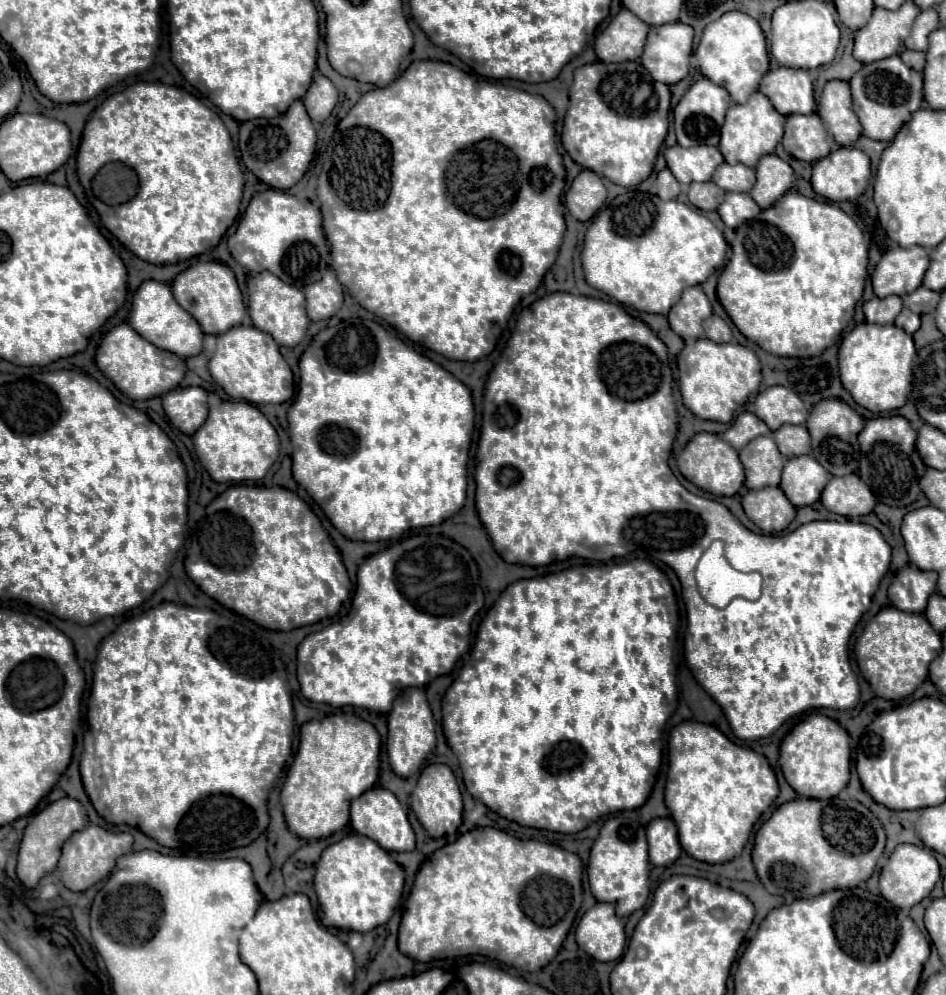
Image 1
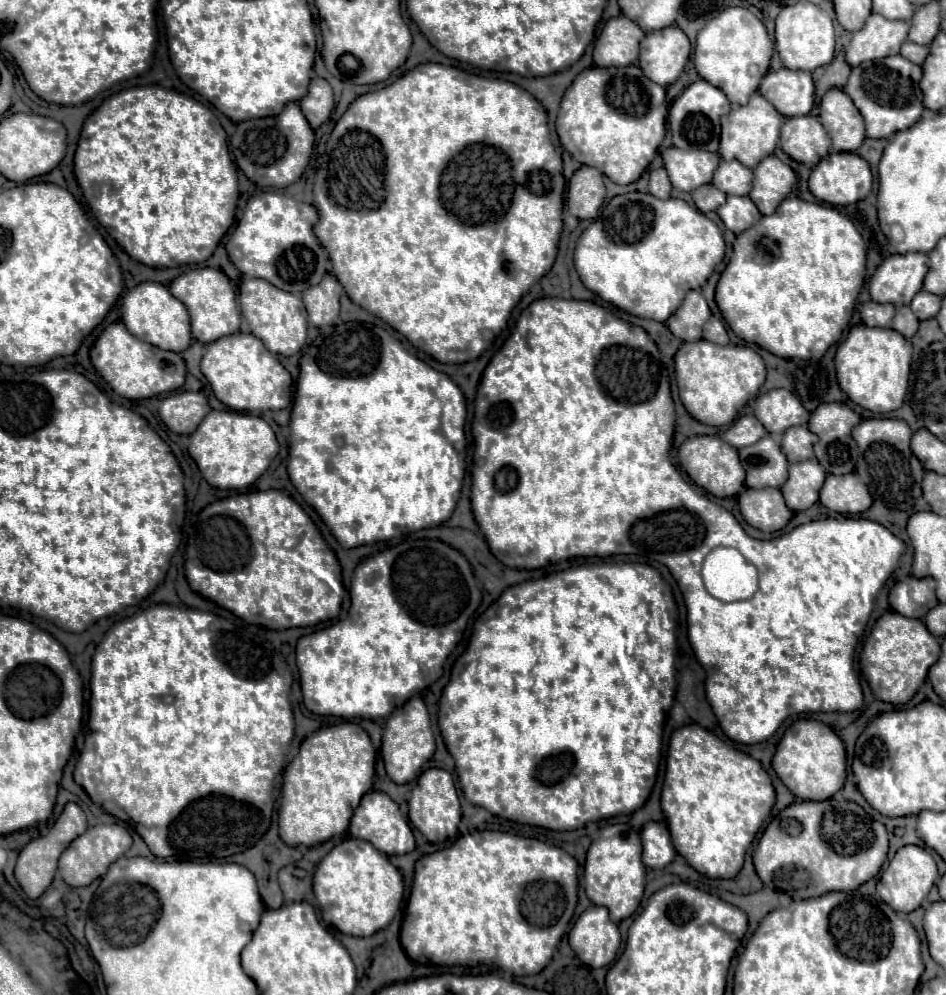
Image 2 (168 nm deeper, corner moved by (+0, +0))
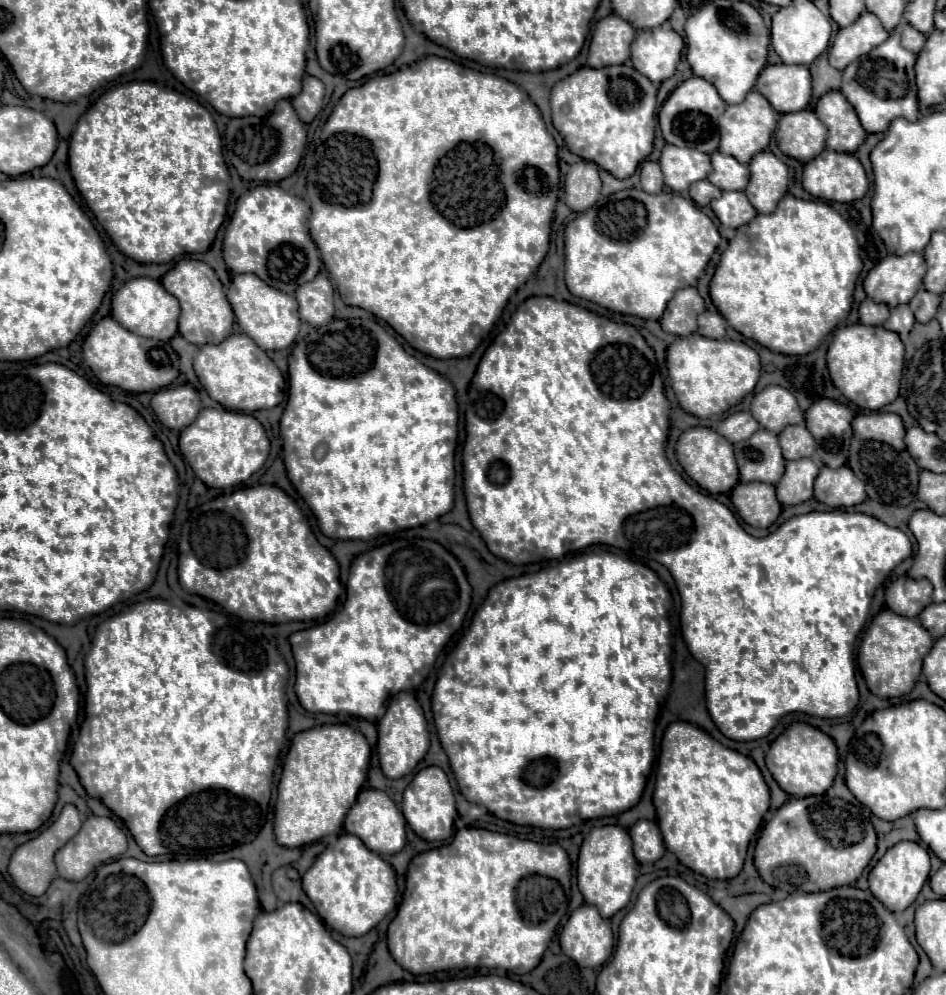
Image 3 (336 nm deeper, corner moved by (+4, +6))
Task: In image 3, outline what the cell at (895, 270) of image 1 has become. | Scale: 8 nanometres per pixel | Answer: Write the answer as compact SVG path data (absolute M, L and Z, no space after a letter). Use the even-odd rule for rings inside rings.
M908 252L904 256L886 256L866 276L864 290L874 302L886 302L890 308L910 302L922 286L926 262L922 254Z

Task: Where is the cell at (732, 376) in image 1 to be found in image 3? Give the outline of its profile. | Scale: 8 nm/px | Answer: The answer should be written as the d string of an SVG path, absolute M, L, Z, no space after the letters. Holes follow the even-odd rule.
M700 334L676 338L668 346L668 374L680 406L698 418L724 414L754 390L760 376L760 356L754 348L734 340L712 340Z

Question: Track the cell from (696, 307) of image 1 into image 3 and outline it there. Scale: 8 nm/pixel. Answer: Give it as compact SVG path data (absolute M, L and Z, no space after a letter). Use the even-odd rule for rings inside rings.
M682 288L668 302L668 308L660 318L662 330L676 336L690 336L696 332L696 318L704 310L704 300L696 288Z

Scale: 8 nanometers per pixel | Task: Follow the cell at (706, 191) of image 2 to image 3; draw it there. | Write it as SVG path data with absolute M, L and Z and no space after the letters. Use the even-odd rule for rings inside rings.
M700 180L700 182L694 182L694 186L690 186L690 196L698 206L708 206L714 198L720 198L720 194L722 190L710 184L708 180Z

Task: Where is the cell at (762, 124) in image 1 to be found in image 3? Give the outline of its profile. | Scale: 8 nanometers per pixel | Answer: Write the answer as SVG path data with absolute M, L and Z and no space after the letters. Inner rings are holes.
M752 90L744 98L744 102L726 106L722 118L718 118L718 130L720 130L720 148L718 150L722 154L730 154L730 156L738 158L738 162L742 162L742 164L748 164L754 154L768 148L770 138L776 132L776 110L770 106L770 102L766 98L762 98L762 94L758 94L758 90Z

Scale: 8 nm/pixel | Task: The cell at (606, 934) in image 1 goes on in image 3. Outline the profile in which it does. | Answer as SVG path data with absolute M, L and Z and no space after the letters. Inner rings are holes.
M582 904L564 924L560 944L564 954L574 958L578 966L598 968L610 958L614 938L608 920L598 914L598 908Z

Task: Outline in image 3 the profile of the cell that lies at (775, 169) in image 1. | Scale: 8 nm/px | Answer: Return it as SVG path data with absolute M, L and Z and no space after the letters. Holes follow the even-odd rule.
M766 150L756 154L748 168L750 184L744 192L760 214L770 214L788 190L788 166Z

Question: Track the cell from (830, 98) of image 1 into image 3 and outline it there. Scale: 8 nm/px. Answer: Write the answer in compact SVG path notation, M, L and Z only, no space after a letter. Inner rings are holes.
M832 90L826 92L816 104L816 116L828 128L828 148L838 152L856 152L856 148L864 142L866 132L858 122L858 116L846 98Z

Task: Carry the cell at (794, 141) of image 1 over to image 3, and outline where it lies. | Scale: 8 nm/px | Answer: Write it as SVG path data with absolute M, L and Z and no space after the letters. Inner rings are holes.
M812 110L782 114L776 130L778 148L800 162L818 156L826 146L826 126Z

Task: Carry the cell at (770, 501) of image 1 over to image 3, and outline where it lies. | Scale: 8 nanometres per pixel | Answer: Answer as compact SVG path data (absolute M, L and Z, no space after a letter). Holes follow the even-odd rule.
M740 482L732 494L732 504L744 522L758 528L768 528L780 516L782 504L776 498L776 488L766 482Z

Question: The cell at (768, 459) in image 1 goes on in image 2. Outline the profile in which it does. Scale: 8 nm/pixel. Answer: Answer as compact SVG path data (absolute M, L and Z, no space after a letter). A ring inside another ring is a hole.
M772 436L738 450L748 488L780 488L788 476L788 460Z

